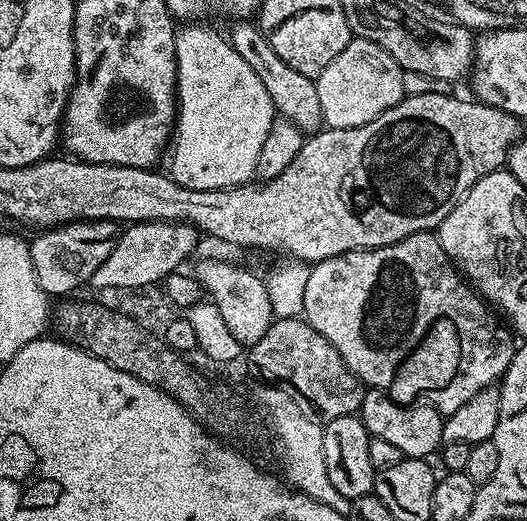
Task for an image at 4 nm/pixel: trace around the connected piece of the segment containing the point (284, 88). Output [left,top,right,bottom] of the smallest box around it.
[227,18,323,134]

